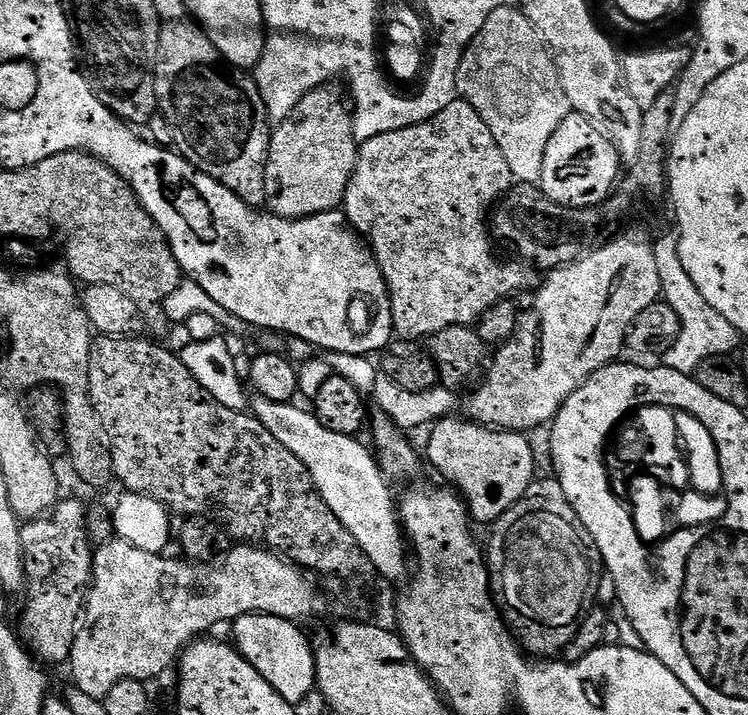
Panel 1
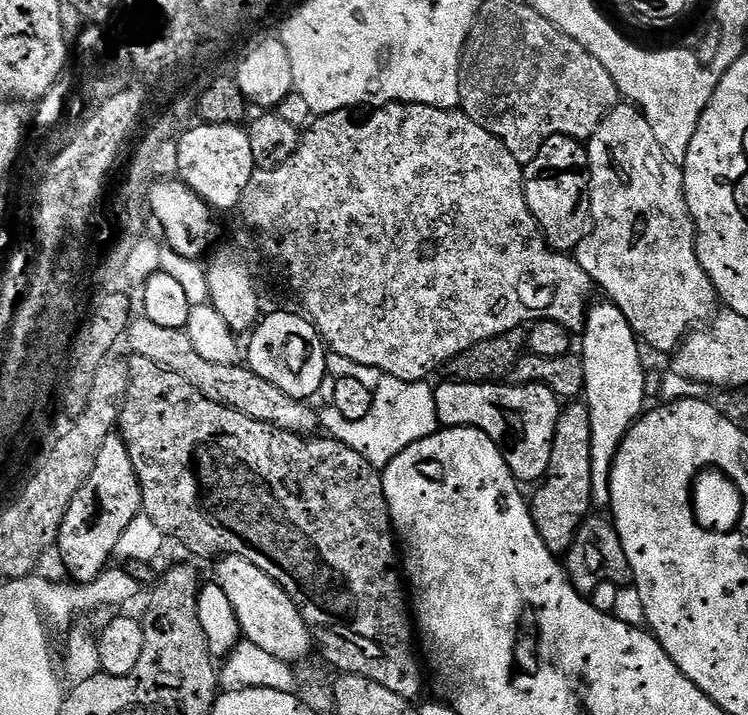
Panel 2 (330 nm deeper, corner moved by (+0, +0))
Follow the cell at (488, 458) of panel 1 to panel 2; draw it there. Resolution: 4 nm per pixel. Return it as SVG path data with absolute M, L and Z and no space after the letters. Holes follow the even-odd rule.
M436 384L436 409L444 428L481 428L500 448L517 481L543 481L548 474L554 442L554 426L560 417L561 401L541 384Z

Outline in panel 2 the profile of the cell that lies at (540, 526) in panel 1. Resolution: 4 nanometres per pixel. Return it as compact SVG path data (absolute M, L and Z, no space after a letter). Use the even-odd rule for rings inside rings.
M568 402L560 409L560 417L554 426L554 442L550 454L548 474L544 477L536 497L531 497L532 521L542 534L542 542L552 552L567 553L574 542L574 534L580 529L585 516L593 511L590 466L590 410L584 402Z

